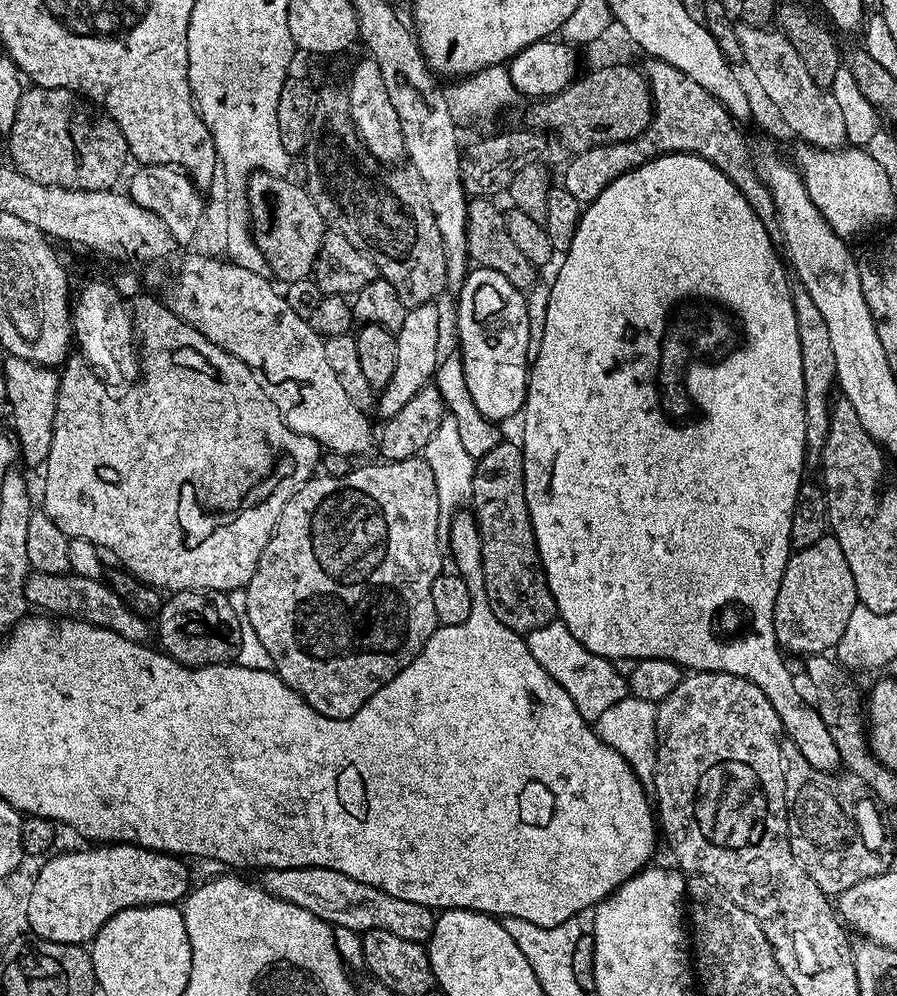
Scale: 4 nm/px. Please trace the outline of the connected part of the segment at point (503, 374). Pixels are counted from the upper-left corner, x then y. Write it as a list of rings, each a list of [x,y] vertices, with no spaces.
[[[479,266],[473,267],[468,275],[464,277],[464,284],[458,293],[460,301],[456,304],[456,332],[460,335],[460,345],[458,351],[461,358],[464,360],[466,385],[470,388],[470,395],[474,400],[474,405],[481,411],[487,420],[495,422],[505,422],[511,416],[519,417],[521,415],[524,400],[528,397],[528,374],[530,371],[530,361],[527,358],[527,346],[530,343],[530,323],[527,317],[527,302],[525,300],[525,293],[512,285],[510,278],[505,278],[503,274],[498,274],[498,270],[490,270],[489,268],[482,268]]]

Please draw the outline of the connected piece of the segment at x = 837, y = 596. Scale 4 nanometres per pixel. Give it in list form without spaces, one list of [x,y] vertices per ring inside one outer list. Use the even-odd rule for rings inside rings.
[[[826,534],[814,546],[793,551],[786,562],[782,582],[778,586],[778,598],[774,598],[774,634],[776,642],[785,653],[797,652],[800,658],[816,653],[827,653],[835,649],[836,643],[844,639],[846,622],[854,614],[857,606],[854,574],[850,574],[850,565],[846,563],[846,554],[838,546],[835,536]]]

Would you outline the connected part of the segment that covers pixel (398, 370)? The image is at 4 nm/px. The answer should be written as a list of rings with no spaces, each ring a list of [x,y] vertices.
[[[435,303],[419,304],[417,308],[408,308],[406,322],[402,322],[402,330],[396,333],[398,346],[398,366],[394,366],[394,374],[390,374],[390,382],[379,393],[378,412],[384,418],[394,416],[398,410],[410,402],[414,394],[430,384],[435,377],[437,367],[442,359],[440,352],[440,312]]]

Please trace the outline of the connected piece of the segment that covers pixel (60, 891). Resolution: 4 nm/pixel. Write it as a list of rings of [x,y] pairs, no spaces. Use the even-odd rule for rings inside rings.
[[[100,844],[100,852],[93,852],[90,849],[93,847],[90,846],[84,847],[88,848],[82,849],[81,852],[64,852],[61,856],[49,855],[45,868],[38,874],[34,890],[31,891],[29,926],[35,935],[44,940],[87,945],[121,908],[146,906],[157,902],[180,902],[190,891],[188,868],[184,865],[187,863],[179,856],[169,856],[167,852],[155,852],[137,844]]]

